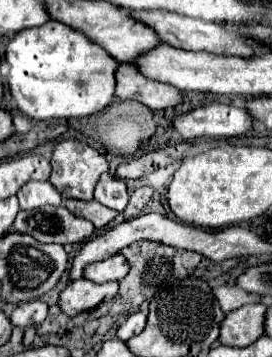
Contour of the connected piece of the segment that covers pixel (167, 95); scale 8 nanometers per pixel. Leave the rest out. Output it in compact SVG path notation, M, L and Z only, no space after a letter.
M131 63L119 65L115 79L115 97L121 101L133 99L147 105L149 109L167 109L181 103L181 93L177 89L171 89L171 85L163 85L159 81L145 79Z

